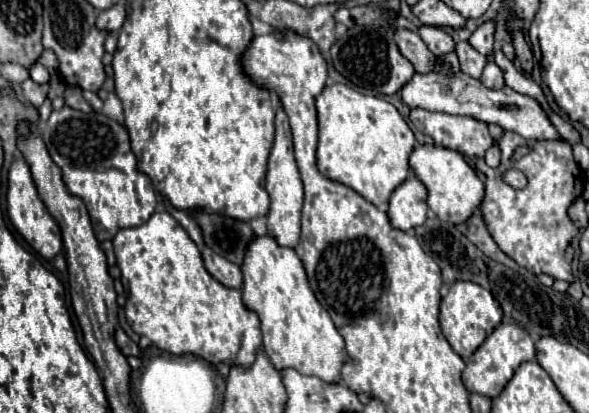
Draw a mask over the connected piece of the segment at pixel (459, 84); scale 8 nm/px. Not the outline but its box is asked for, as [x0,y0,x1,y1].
[401,72,561,140]

